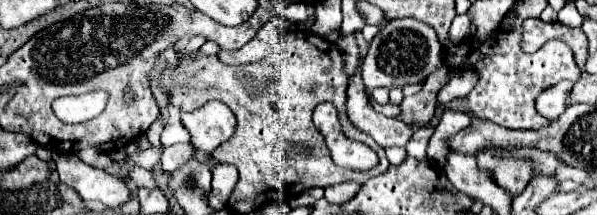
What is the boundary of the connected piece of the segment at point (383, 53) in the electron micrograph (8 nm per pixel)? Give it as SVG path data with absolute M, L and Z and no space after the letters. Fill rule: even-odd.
M395 18L387 26L383 26L377 36L369 44L369 52L363 58L363 70L361 78L367 84L367 90L385 86L407 86L407 84L419 84L425 82L425 78L439 70L443 58L443 46L439 46L437 32L417 20L417 18Z

